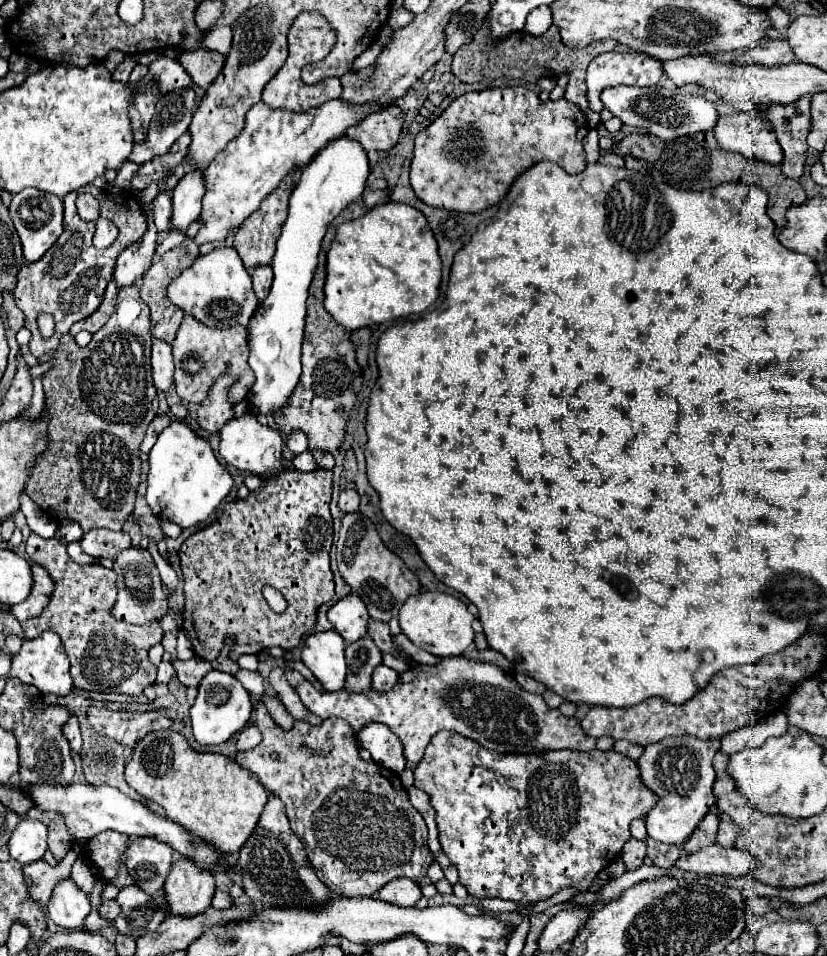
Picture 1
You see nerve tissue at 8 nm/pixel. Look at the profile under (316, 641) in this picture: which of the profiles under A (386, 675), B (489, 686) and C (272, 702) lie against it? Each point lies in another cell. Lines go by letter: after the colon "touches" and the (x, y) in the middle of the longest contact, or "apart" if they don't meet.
A: apart
B: touches (334, 691)
C: apart

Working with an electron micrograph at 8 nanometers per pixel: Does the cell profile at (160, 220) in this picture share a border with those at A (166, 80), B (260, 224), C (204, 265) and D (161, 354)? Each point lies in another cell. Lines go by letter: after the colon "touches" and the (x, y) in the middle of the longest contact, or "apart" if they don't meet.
A: apart
B: apart
C: apart
D: apart

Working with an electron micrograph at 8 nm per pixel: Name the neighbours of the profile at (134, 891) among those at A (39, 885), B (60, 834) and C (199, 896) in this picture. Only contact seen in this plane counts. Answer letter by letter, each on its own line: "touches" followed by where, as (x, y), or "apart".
A: apart
B: apart
C: touches (166, 900)

